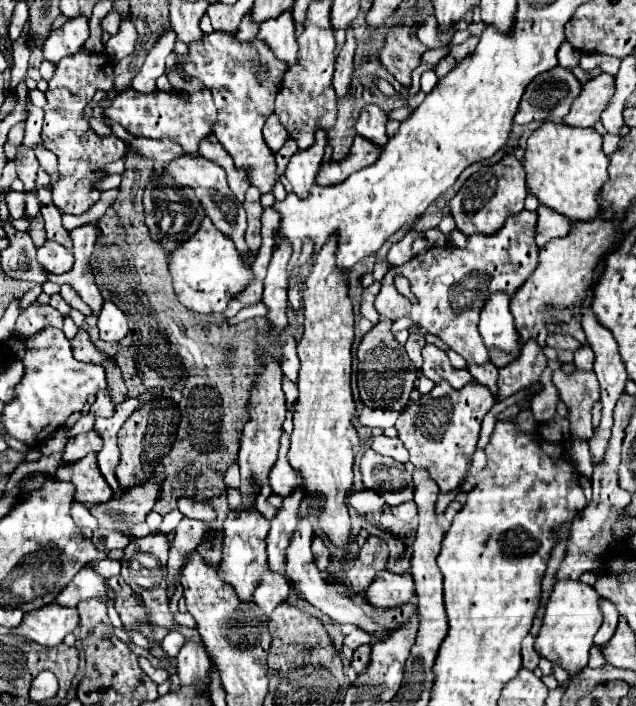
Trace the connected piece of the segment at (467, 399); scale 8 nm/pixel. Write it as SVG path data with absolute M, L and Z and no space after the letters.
M447 381L435 385L435 389L411 405L397 417L399 439L407 447L411 455L411 463L415 467L423 467L437 481L441 493L455 495L461 481L469 471L471 457L477 449L477 439L481 431L481 421L495 405L495 397L489 387L471 381L463 389L453 389Z

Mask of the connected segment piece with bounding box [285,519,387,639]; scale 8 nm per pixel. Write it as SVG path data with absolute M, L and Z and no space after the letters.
M301 519L299 525L297 525L297 529L295 529L293 535L291 535L289 547L285 549L285 561L287 561L285 573L287 573L289 585L291 585L299 595L303 595L303 599L307 599L311 605L315 605L317 609L321 609L323 613L327 613L333 621L337 621L337 623L341 623L341 625L351 623L351 625L359 627L361 631L365 631L365 633L369 633L369 635L373 635L373 637L377 637L377 639L387 637L387 629L383 629L383 627L377 625L371 617L367 617L367 615L363 613L363 609L353 603L353 599L349 599L349 597L345 597L343 593L339 593L337 585L327 583L327 581L323 579L323 575L321 575L321 571L317 569L315 559L313 559L311 539L313 539L313 527L311 527L311 523L309 523L307 519Z

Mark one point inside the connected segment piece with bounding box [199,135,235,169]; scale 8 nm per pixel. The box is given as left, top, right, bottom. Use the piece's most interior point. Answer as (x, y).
(210, 149)

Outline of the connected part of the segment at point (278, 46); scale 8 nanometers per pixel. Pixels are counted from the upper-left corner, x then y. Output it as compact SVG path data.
M285 11L277 19L263 21L259 29L259 37L263 37L269 43L275 57L279 57L281 61L287 61L289 67L295 63L297 37L295 37L295 21L291 11Z

